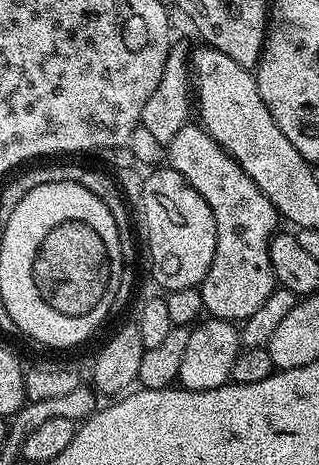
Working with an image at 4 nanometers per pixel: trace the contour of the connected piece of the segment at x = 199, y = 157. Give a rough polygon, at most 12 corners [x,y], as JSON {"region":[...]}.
{"region":[[199,124],[166,147],[217,224],[198,288],[242,323],[277,288],[269,196]]}

